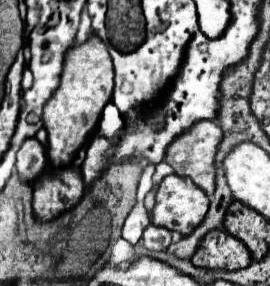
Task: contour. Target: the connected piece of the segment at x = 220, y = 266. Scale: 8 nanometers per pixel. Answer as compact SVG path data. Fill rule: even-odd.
M212 230L192 256L192 264L206 270L240 270L252 262L248 248L226 230Z

